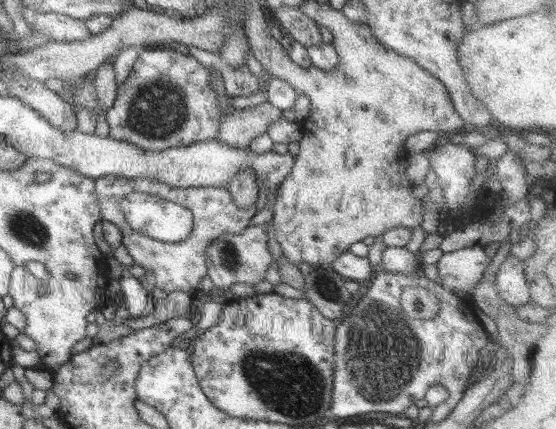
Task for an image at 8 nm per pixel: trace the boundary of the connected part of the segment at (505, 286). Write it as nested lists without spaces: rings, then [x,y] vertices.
[[[510,253],[496,273],[495,283],[499,289],[499,297],[513,306],[532,301],[523,271],[524,260]]]

